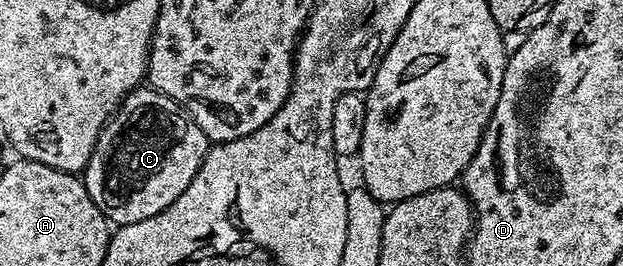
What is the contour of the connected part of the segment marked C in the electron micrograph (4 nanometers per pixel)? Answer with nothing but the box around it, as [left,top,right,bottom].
[83,86,211,225]

